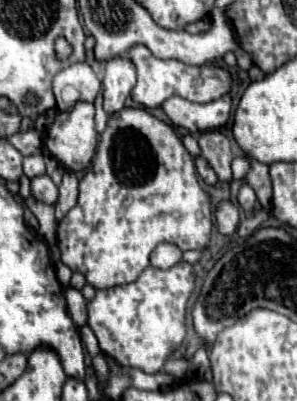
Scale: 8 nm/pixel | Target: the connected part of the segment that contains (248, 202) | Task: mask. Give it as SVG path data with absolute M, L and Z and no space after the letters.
M244 183L244 185L240 187L240 191L238 191L238 203L240 203L240 207L246 209L246 211L256 209L258 197L256 197L256 191L254 191L248 183Z

